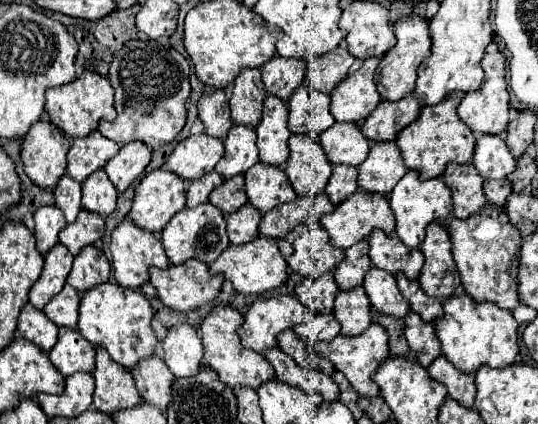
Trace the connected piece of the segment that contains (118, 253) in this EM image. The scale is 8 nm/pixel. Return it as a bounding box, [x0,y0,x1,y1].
[111,219,169,291]

